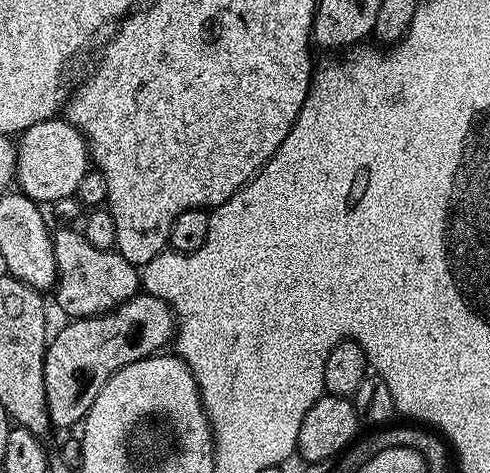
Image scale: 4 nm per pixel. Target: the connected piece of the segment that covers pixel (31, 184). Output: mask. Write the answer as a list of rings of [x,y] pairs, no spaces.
[[[53,118],[38,122],[27,128],[16,144],[16,180],[24,195],[37,204],[54,202],[67,196],[75,197],[82,178],[89,171],[88,143],[67,119]]]

